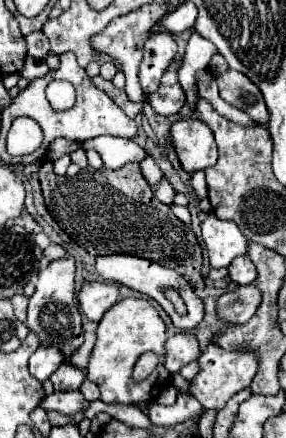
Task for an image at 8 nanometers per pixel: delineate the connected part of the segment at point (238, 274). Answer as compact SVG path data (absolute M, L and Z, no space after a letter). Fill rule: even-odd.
M247 255L235 259L227 269L229 269L229 279L237 285L247 285L257 279L257 269Z

